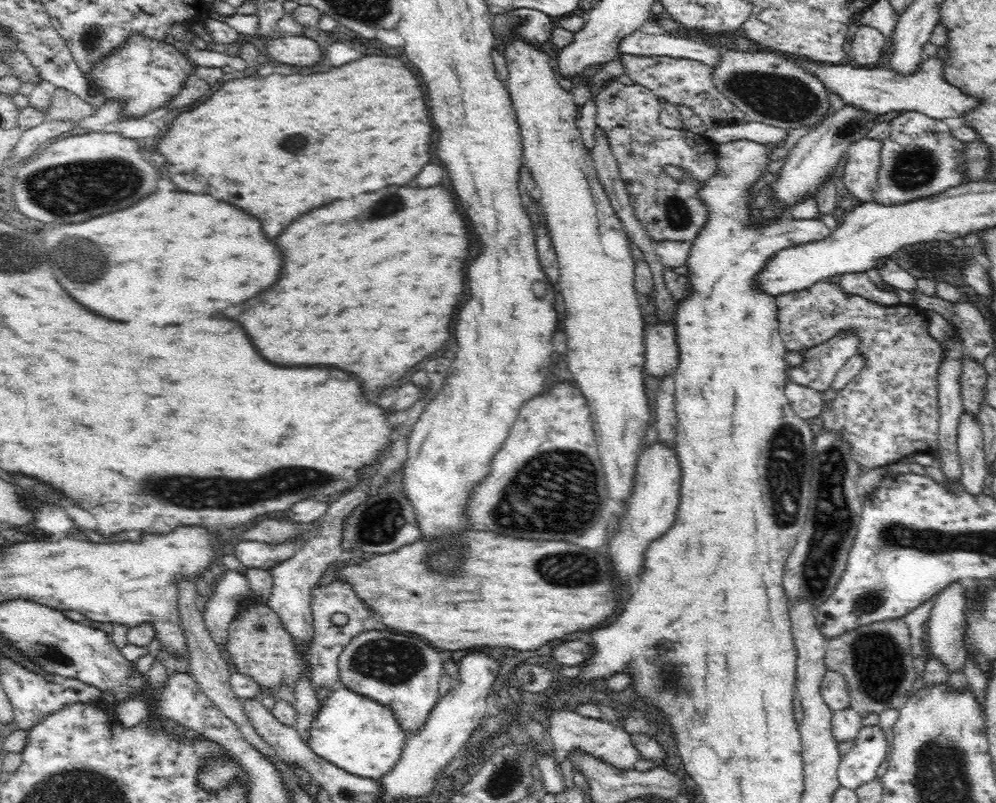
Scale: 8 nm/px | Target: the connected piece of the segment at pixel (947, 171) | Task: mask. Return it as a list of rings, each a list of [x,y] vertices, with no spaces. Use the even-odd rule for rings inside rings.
[[[907,111],[890,126],[892,134],[884,141],[884,150],[881,150],[882,166],[879,167],[876,187],[871,192],[871,196],[875,198],[874,202],[898,205],[966,183],[966,142],[954,138],[952,130],[943,121],[916,111]]]

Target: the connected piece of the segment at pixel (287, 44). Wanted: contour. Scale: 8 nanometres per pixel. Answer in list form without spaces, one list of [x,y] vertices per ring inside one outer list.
[[[304,36],[274,37],[266,48],[274,60],[292,66],[312,66],[322,58],[318,43]]]

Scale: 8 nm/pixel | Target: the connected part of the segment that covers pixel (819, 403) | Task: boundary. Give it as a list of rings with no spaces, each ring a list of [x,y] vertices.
[[[792,381],[786,386],[786,397],[790,401],[792,410],[804,421],[813,420],[823,414],[826,403],[822,395],[819,391],[794,384]]]

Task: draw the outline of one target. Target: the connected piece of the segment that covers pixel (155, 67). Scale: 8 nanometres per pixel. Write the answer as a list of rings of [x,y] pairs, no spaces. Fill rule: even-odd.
[[[135,33],[120,49],[93,65],[92,82],[108,101],[120,101],[119,117],[144,118],[150,112],[168,108],[168,102],[176,98],[188,76],[194,76],[197,64],[174,45],[165,41],[153,41]]]

